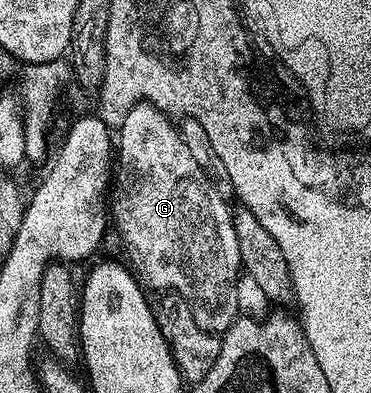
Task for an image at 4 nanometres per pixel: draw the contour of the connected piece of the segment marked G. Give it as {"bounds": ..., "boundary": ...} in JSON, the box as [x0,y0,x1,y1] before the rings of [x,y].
{"bounds":[110,103,242,335],"boundary":[[[137,103],[118,126],[114,184],[110,189],[110,217],[116,220],[116,229],[124,240],[124,249],[132,260],[131,268],[159,291],[182,295],[182,299],[190,303],[190,311],[194,311],[198,327],[208,333],[222,335],[240,313],[236,282],[240,280],[242,270],[238,239],[232,226],[233,210],[228,209],[229,202],[213,187],[202,167],[198,167],[194,155],[190,155],[190,147],[182,143],[179,128],[174,121],[172,125],[172,121],[173,118],[158,107]]]}

